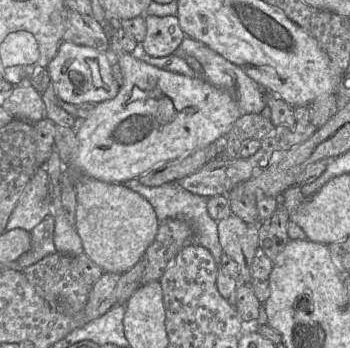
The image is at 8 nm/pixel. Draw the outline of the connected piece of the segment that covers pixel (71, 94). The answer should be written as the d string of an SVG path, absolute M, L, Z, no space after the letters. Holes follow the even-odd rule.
M62 41L58 46L55 57L49 62L47 70L55 93L60 100L73 105L98 104L115 98L119 92L120 86L112 75L111 65L110 44L109 53L101 53L90 47ZM64 64L69 66L67 71L63 71ZM94 70L99 72L103 82L102 88L95 88L92 83L92 72Z

